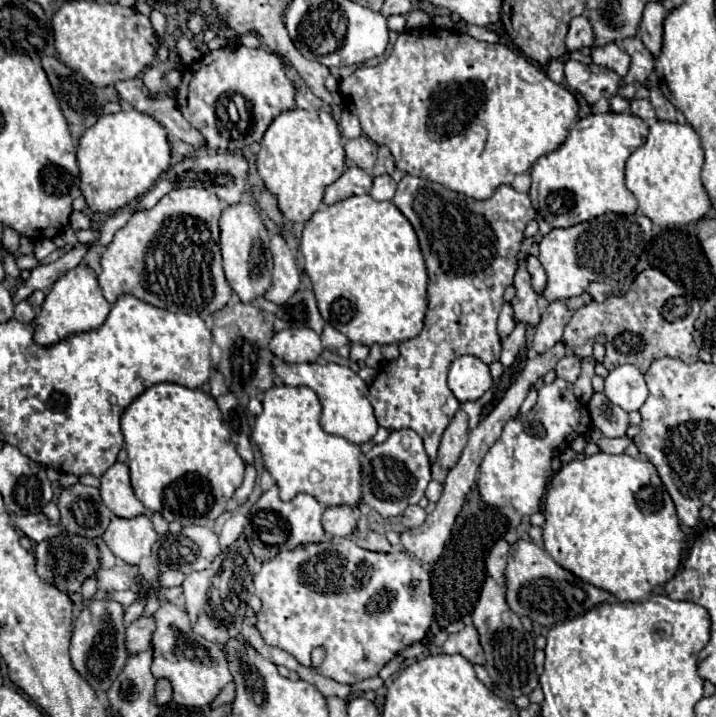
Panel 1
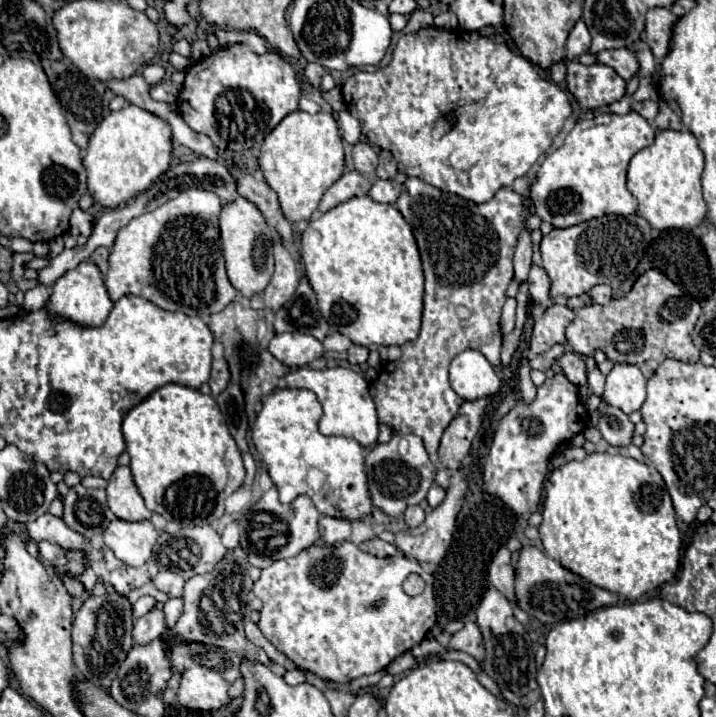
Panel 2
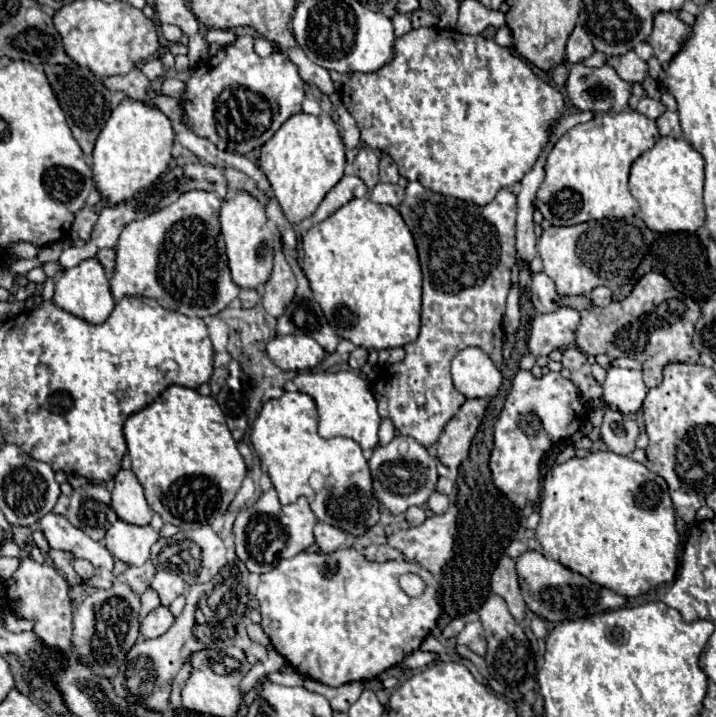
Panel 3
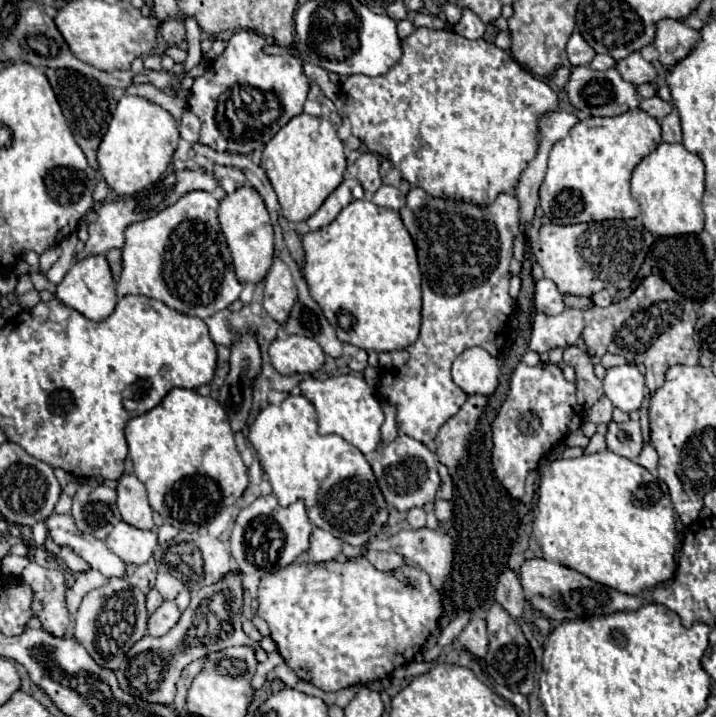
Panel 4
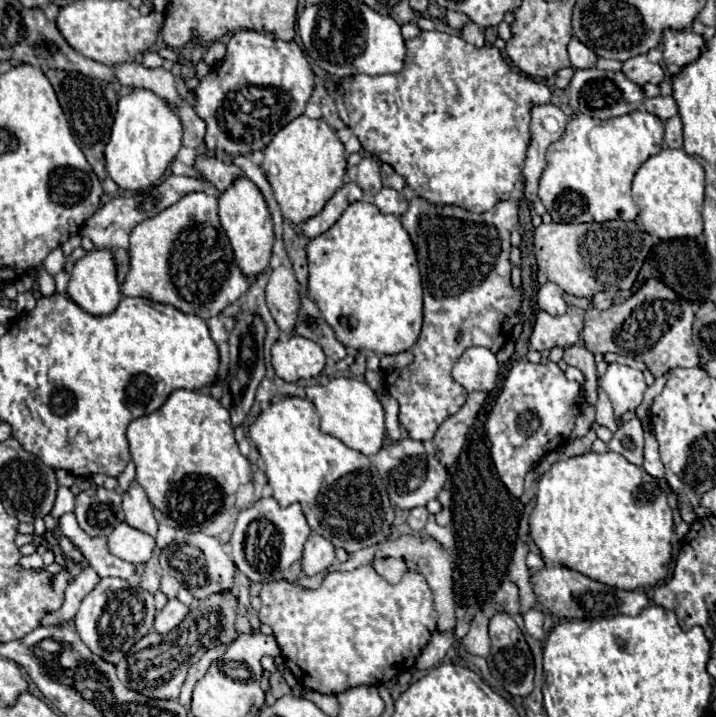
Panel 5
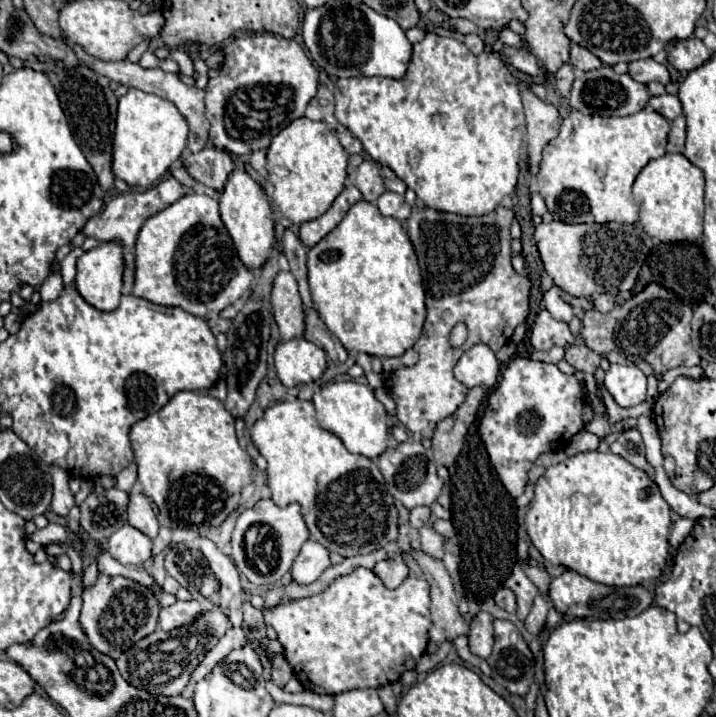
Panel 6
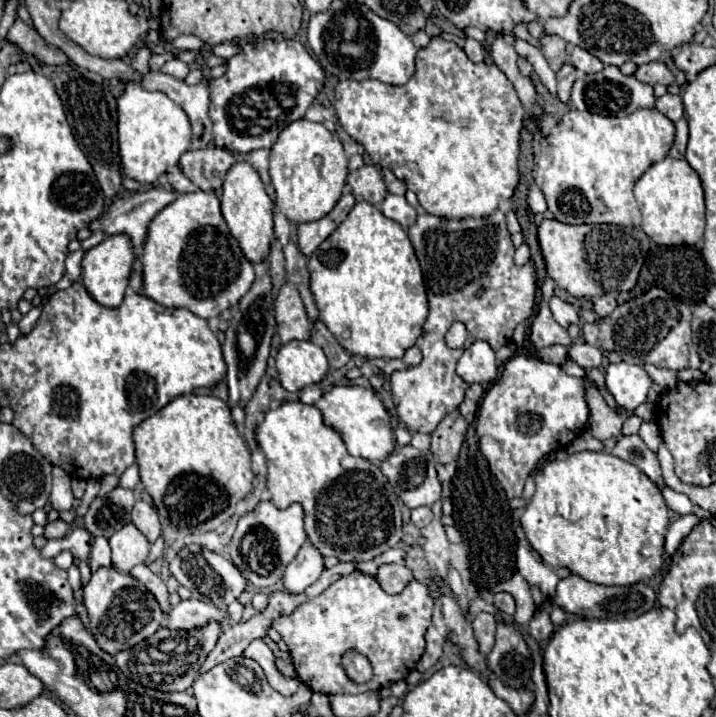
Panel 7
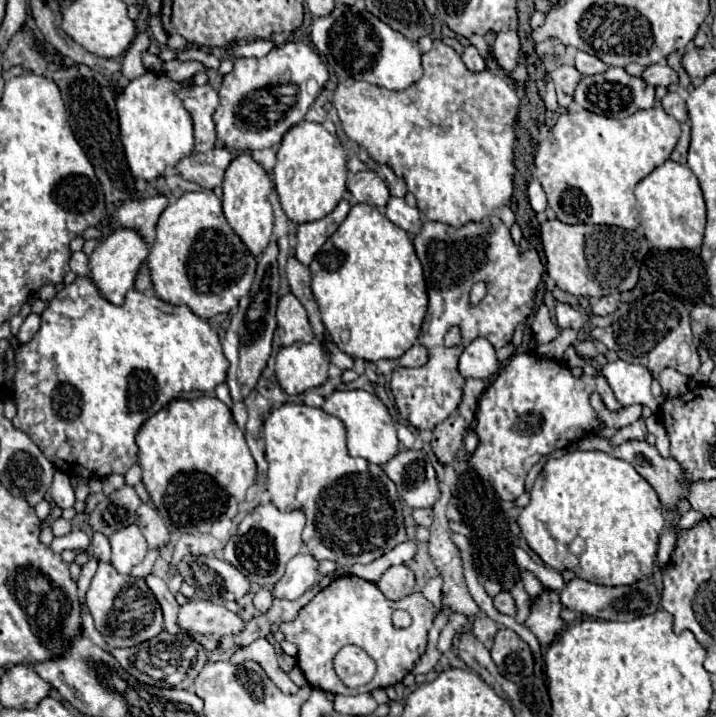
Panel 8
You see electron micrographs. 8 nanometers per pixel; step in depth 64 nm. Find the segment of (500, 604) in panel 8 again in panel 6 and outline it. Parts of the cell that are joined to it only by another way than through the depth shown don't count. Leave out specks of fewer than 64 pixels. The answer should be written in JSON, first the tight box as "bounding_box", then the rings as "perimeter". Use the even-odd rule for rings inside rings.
{"bounding_box":[494,588,516,612],"perimeter":[[[500,588],[496,594],[494,594],[494,600],[500,608],[504,608],[506,612],[516,612],[516,598],[514,594],[508,590],[508,588]]]}

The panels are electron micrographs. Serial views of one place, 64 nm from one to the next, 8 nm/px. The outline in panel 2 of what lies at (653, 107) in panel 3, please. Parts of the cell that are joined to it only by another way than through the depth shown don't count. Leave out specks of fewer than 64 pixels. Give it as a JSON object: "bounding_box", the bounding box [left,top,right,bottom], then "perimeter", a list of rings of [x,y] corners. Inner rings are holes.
{"bounding_box":[634,100,660,120],"perimeter":[[[646,100],[646,102],[636,102],[636,104],[634,104],[634,110],[636,110],[640,116],[644,116],[646,120],[654,120],[656,114],[658,114],[658,110],[660,110],[660,106],[658,106],[654,100]]]}

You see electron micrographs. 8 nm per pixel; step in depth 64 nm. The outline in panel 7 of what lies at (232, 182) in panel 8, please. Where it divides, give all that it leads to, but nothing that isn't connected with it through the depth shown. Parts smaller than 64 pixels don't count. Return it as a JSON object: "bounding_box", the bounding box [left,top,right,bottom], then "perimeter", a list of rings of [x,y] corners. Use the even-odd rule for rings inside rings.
{"bounding_box":[222,162,274,264],"perimeter":[[[236,162],[228,172],[226,172],[226,178],[224,178],[224,194],[222,194],[222,216],[232,232],[232,236],[236,236],[236,240],[240,242],[240,248],[244,252],[244,256],[248,256],[248,260],[252,260],[254,264],[260,262],[262,258],[268,256],[270,252],[270,242],[272,242],[272,216],[274,216],[274,202],[270,200],[268,192],[266,192],[266,186],[260,178],[260,174],[256,172],[256,168],[250,164],[250,162]]]}

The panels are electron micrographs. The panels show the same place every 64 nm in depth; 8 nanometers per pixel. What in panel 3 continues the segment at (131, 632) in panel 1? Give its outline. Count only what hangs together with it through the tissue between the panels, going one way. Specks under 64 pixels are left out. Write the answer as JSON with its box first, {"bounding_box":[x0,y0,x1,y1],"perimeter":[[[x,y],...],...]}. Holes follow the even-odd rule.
{"bounding_box":[140,606,174,638],"perimeter":[[[158,606],[156,610],[152,610],[140,626],[140,634],[144,638],[158,638],[162,636],[174,622],[174,614],[170,612],[168,606]]]}

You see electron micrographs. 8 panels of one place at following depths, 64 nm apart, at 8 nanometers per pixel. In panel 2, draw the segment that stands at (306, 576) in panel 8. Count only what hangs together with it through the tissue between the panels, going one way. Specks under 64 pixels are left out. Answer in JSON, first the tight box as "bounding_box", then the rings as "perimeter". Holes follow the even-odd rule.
{"bounding_box":[318,516,352,546],"perimeter":[[[322,516],[320,522],[318,522],[320,540],[326,546],[332,546],[336,542],[350,540],[350,528],[352,528],[352,524],[348,524],[348,520],[332,520],[332,518]]]}

